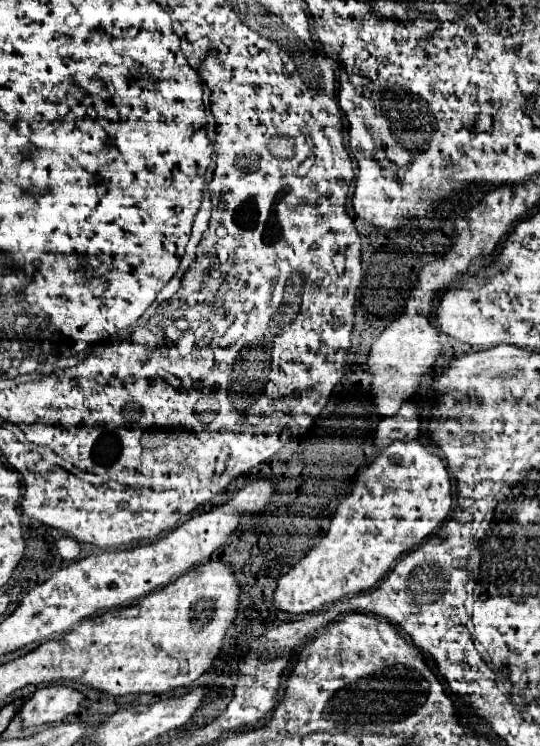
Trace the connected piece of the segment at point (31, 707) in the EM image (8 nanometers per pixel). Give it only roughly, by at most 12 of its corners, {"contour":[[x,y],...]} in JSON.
{"contour":[[44,685],[20,709],[24,727],[76,713],[82,693]]}

